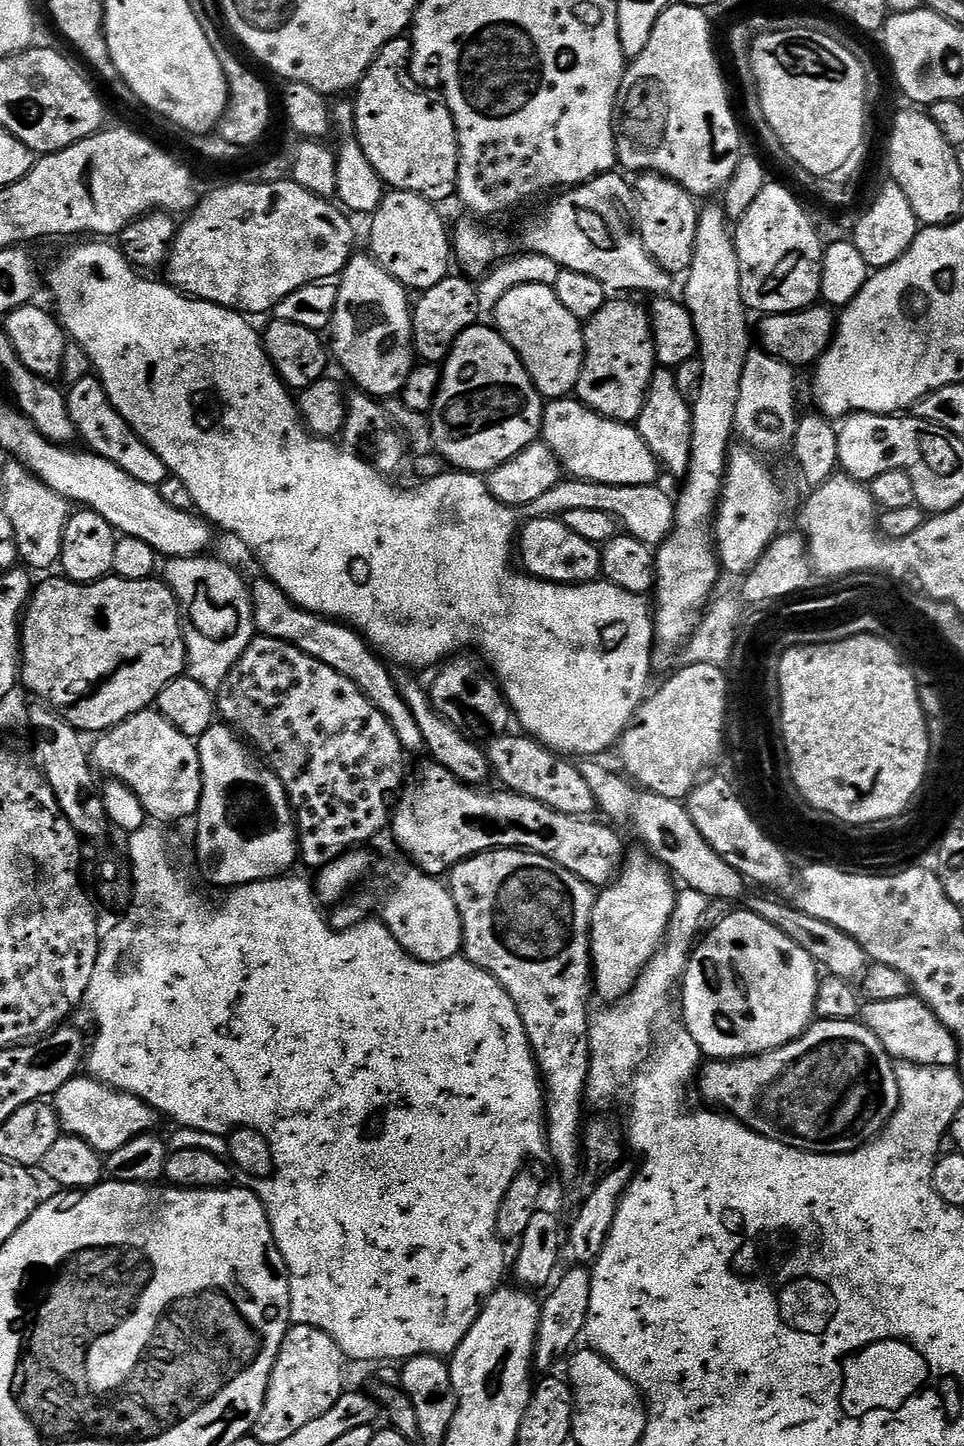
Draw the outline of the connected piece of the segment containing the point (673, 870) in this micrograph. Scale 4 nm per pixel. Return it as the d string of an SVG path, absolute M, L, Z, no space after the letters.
M584 758L579 761L578 767L582 778L586 778L586 783L594 794L597 809L601 813L604 811L609 816L609 821L617 820L612 821L617 825L629 824L636 831L637 838L645 844L641 845L679 883L681 880L685 889L693 888L714 902L736 900L743 896L745 888L748 887L744 877L702 838L698 826L694 826L694 818L690 818L687 807L681 801L662 798L662 794L641 790L631 779L625 778L619 771L616 773L603 768L600 762L596 758Z

